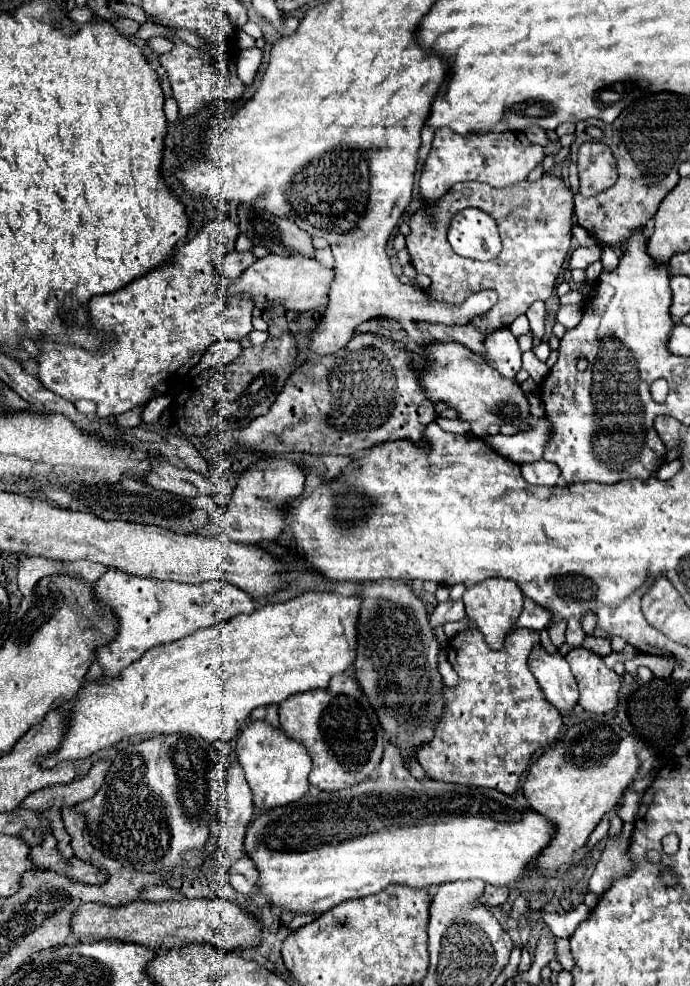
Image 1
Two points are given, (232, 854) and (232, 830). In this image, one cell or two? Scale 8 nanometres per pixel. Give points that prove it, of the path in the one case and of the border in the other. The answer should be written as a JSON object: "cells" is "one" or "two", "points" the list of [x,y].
{"cells":"one","points":[[230,842]]}

